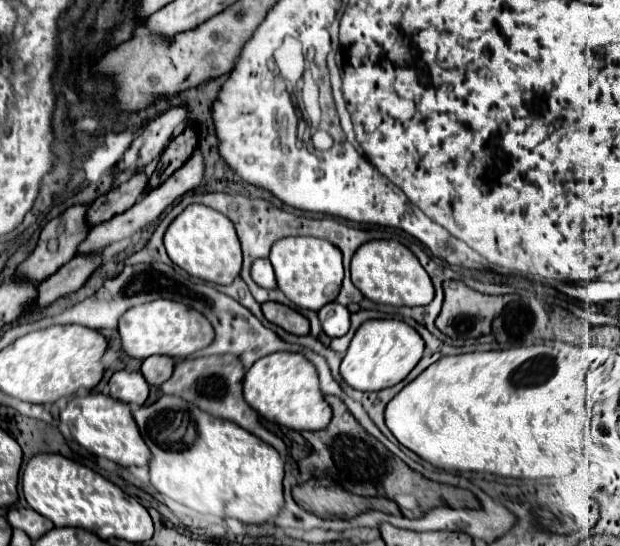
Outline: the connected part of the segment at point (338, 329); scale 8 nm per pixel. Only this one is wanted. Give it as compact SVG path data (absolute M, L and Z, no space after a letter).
M328 303L318 311L322 329L328 337L342 337L350 329L350 313L344 305L340 303Z

